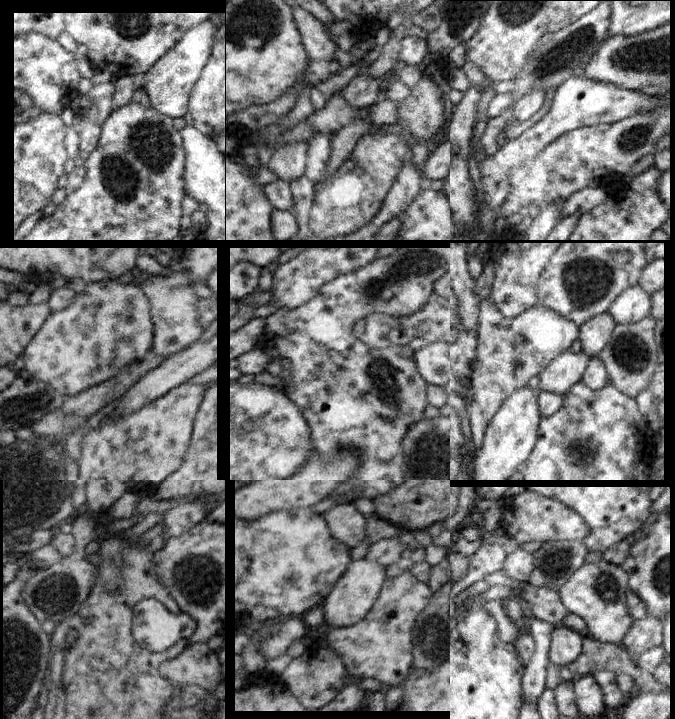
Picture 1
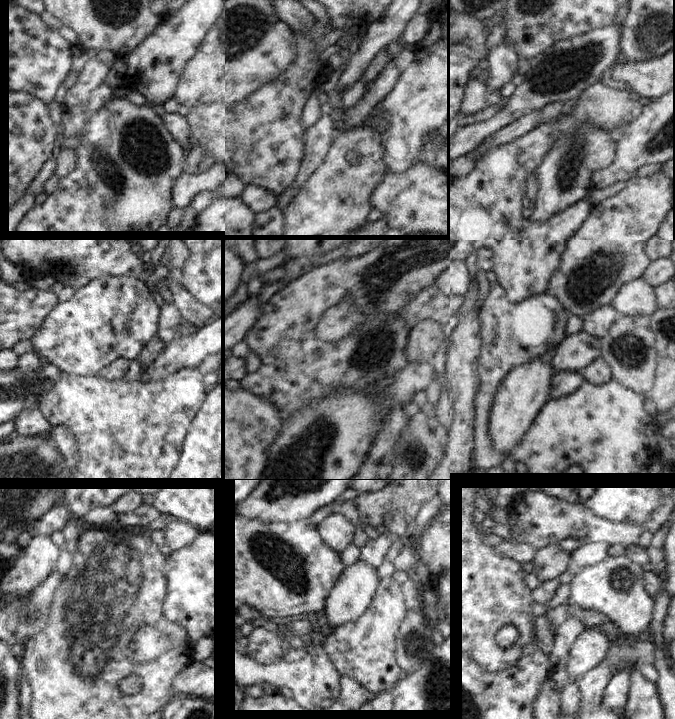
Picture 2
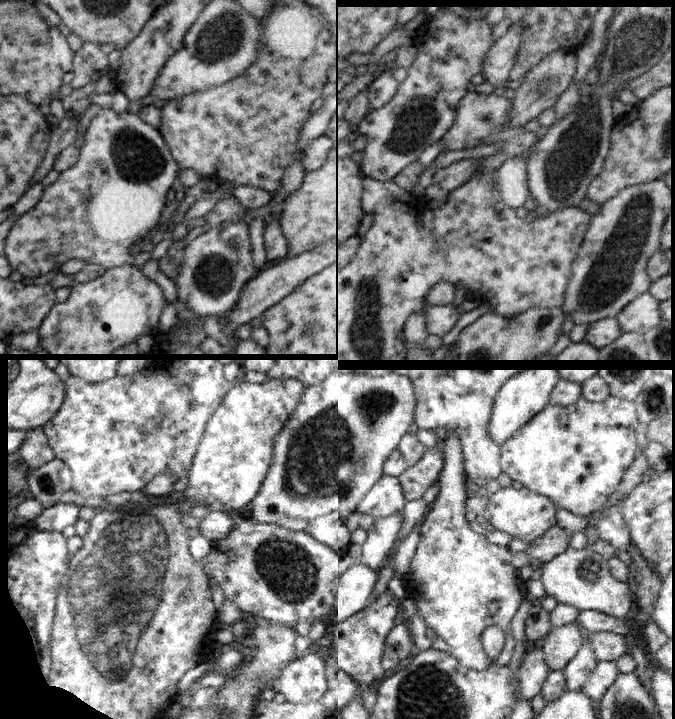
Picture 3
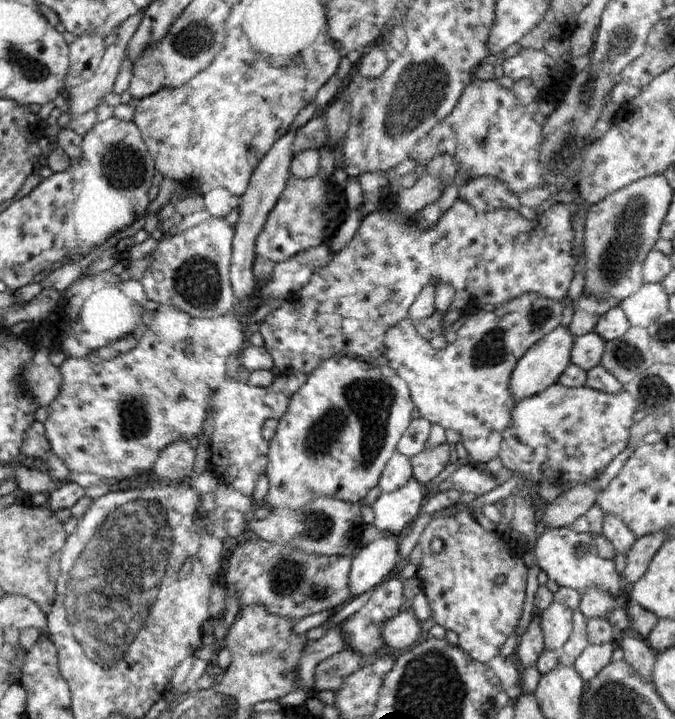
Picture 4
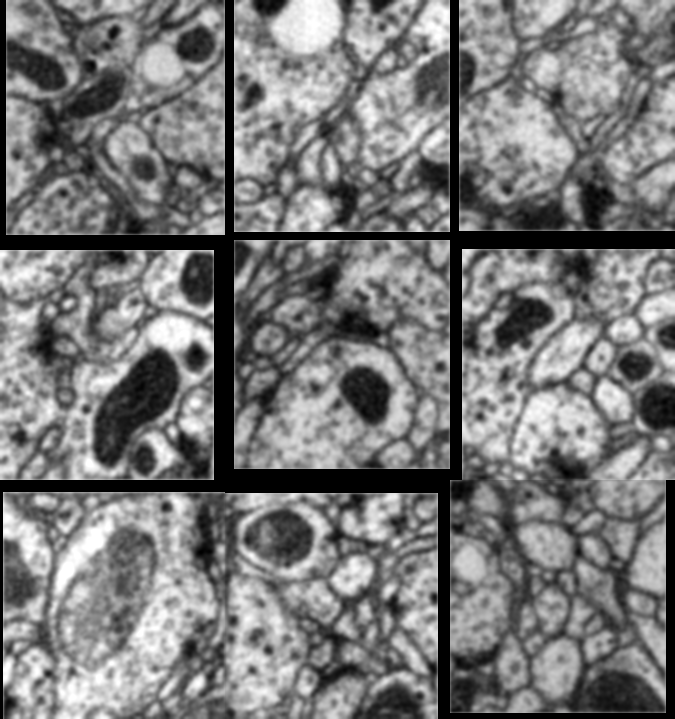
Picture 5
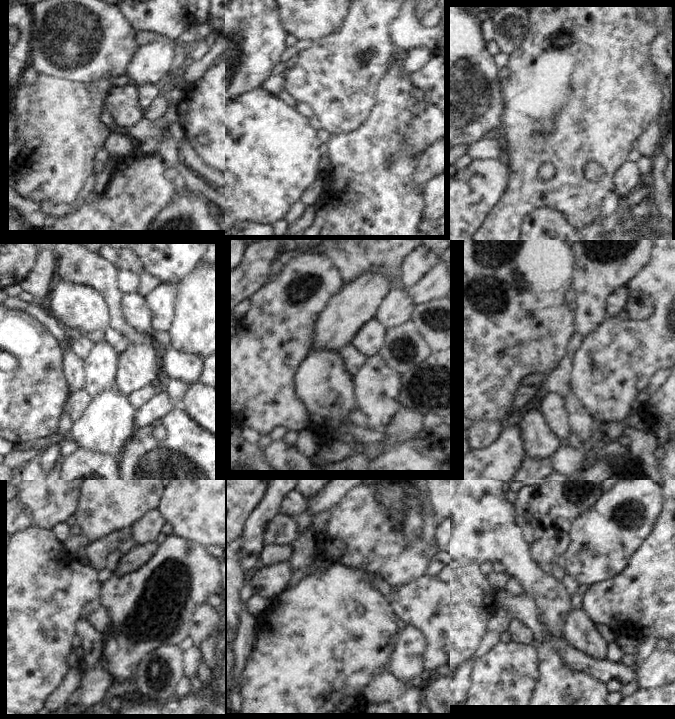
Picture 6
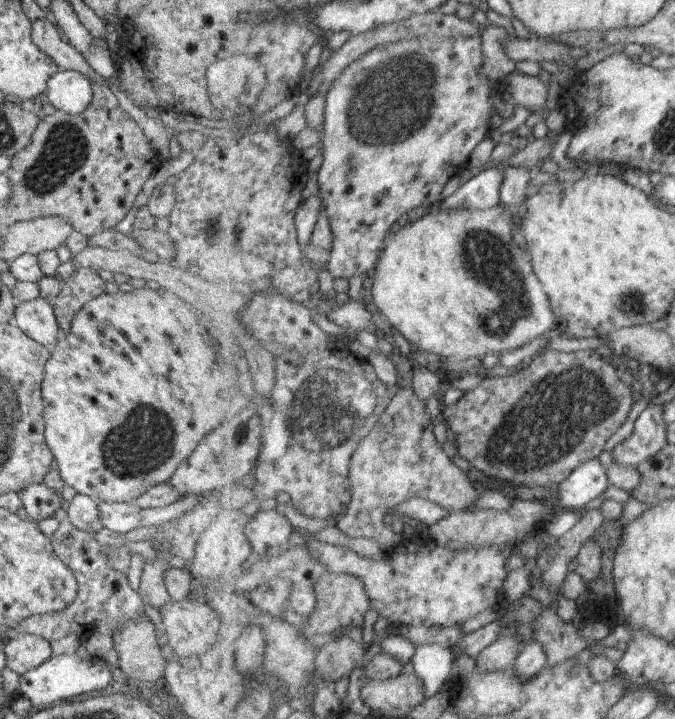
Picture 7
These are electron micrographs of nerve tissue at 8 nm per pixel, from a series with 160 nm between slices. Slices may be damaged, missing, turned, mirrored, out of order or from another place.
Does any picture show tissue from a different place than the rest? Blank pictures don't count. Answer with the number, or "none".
7

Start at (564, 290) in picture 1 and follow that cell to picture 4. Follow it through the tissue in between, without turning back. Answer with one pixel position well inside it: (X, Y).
(619, 233)

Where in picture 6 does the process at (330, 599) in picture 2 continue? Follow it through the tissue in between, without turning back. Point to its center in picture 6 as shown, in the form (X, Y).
(151, 63)

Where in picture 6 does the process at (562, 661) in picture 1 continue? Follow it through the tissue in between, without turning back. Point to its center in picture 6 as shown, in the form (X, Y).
(100, 365)

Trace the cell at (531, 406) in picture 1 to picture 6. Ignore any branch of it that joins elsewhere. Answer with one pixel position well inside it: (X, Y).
(356, 304)

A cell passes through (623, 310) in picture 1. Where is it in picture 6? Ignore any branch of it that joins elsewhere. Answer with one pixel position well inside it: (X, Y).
(437, 283)

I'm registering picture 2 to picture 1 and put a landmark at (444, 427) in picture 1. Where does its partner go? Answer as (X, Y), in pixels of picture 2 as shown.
(423, 416)

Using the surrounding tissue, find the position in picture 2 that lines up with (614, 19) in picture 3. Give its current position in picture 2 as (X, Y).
(623, 13)

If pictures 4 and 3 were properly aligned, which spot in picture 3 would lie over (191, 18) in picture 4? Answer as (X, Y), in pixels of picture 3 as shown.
(200, 22)

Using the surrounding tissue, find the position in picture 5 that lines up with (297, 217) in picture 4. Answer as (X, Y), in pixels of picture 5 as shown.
(324, 205)

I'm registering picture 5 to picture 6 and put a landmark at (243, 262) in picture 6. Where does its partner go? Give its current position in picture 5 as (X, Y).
(475, 280)

